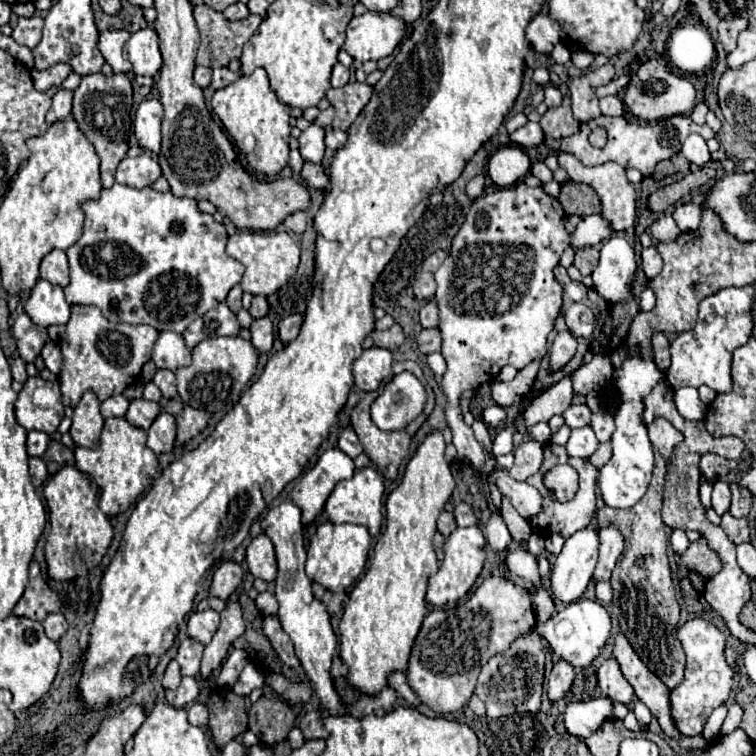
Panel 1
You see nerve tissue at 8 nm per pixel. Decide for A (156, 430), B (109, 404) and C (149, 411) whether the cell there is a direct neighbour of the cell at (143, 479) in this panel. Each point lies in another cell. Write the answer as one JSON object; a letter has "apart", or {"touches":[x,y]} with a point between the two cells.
{"A":{"touches":[146,441]},"B":{"touches":[114,416]},"C":{"touches":[134,425]}}

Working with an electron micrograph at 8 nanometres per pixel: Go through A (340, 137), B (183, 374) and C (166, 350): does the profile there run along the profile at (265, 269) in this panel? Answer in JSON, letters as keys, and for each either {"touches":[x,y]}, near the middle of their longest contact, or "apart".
{"A":"apart","B":"apart","C":"apart"}

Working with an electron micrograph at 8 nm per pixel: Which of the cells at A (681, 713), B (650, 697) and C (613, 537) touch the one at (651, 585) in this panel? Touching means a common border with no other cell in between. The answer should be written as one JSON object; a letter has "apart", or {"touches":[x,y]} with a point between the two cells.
{"A":{"touches":[685,658]},"B":{"touches":[643,662]},"C":{"touches":[623,548]}}

